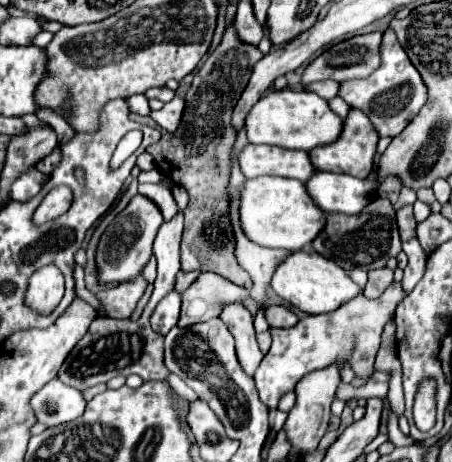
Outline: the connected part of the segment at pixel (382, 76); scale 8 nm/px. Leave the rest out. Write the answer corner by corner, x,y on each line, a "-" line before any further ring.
387,30
383,34
383,44
381,44
381,66
367,78
359,80
349,80
341,82
337,96
341,96
349,106
359,108
367,114
371,120
375,132
381,136
397,136
401,130
415,118
415,114
421,110
421,106
427,100
427,88
423,86
423,80
415,66
411,66
405,50
399,46
399,40
395,38
393,30

